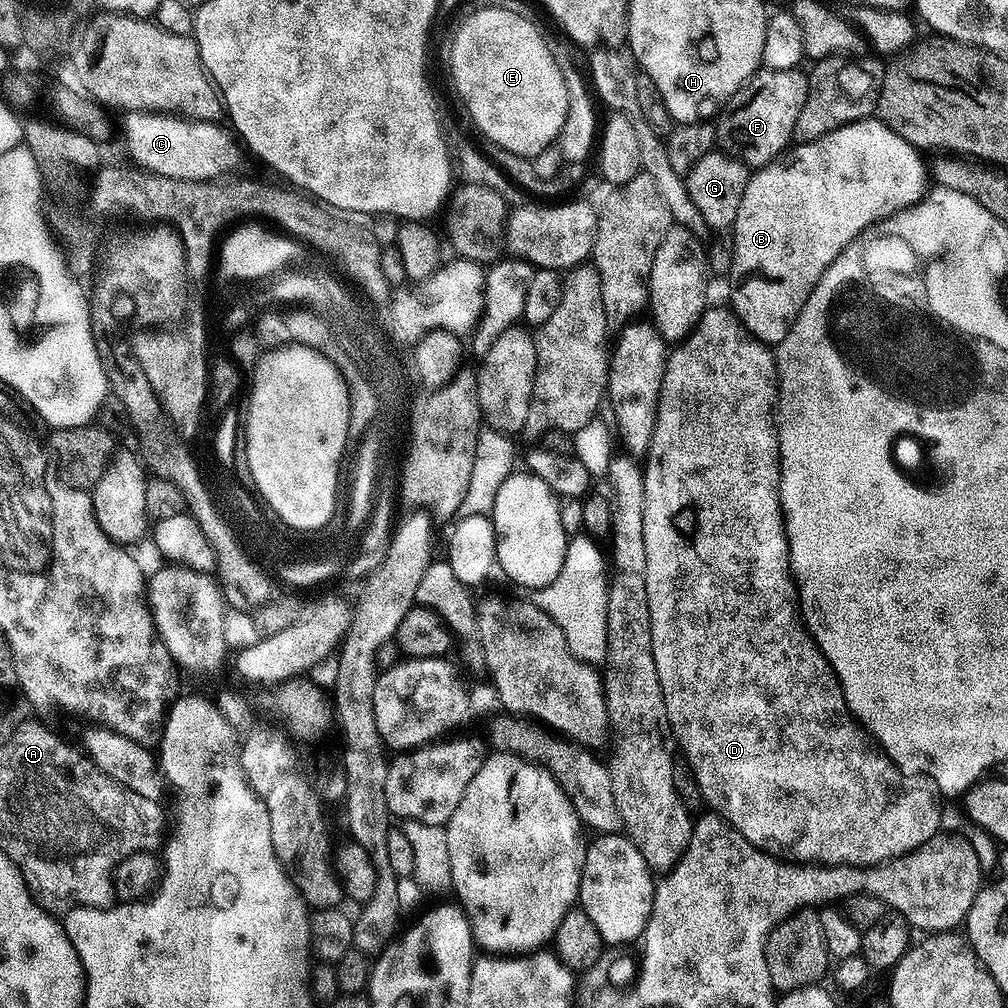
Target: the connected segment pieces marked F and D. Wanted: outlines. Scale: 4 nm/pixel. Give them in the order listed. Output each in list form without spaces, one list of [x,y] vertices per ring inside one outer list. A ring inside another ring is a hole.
[[[761,67],[733,94],[727,104],[720,109],[716,125],[716,142],[723,151],[748,165],[749,169],[763,168],[765,164],[777,159],[793,143],[792,131],[802,106],[806,103],[808,77],[800,68],[774,70]]]
[[[705,307],[700,321],[692,329],[689,336],[675,345],[676,348],[667,353],[664,362],[664,377],[660,379],[660,397],[656,407],[656,421],[654,422],[654,434],[646,453],[646,463],[644,469],[644,513],[642,514],[642,542],[646,542],[646,598],[650,606],[650,646],[654,654],[654,670],[658,670],[658,682],[662,686],[662,698],[666,702],[666,718],[670,736],[682,751],[683,759],[688,761],[688,765],[694,770],[694,778],[698,778],[698,786],[704,795],[704,804],[711,811],[721,815],[746,842],[750,842],[755,848],[760,848],[763,852],[770,852],[777,858],[791,858],[796,862],[815,862],[818,864],[855,864],[857,866],[867,866],[870,864],[880,864],[884,860],[891,860],[894,856],[900,856],[904,852],[914,850],[922,846],[932,836],[941,831],[940,828],[940,804],[938,793],[931,783],[925,782],[919,776],[909,776],[907,772],[900,771],[879,747],[874,743],[867,731],[858,723],[855,716],[849,712],[844,702],[844,693],[840,682],[832,674],[832,668],[828,665],[828,659],[821,654],[820,649],[813,637],[808,635],[808,629],[798,619],[798,593],[792,574],[788,566],[788,539],[784,533],[784,509],[780,506],[780,447],[776,437],[776,422],[774,413],[778,401],[778,381],[776,378],[776,358],[773,349],[756,340],[742,326],[742,322],[737,318],[736,313],[731,307],[712,308]]]

